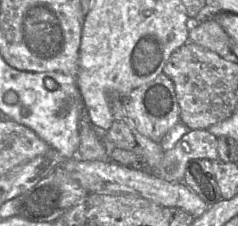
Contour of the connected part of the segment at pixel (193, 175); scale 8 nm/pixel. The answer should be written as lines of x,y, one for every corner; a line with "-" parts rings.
204,158
190,160
182,182
209,207
222,200
215,177
214,161

